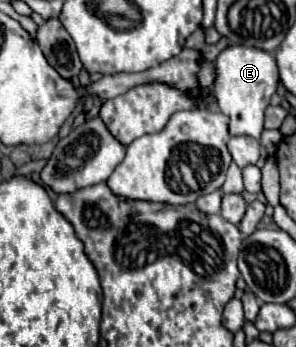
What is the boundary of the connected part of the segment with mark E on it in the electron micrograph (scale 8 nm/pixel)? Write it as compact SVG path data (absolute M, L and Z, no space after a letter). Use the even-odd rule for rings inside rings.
M230 44L224 48L216 60L216 82L214 82L214 96L218 98L218 108L230 118L230 134L232 136L252 136L260 138L264 110L270 104L270 96L278 90L278 66L274 54L254 48L254 46L240 46Z

